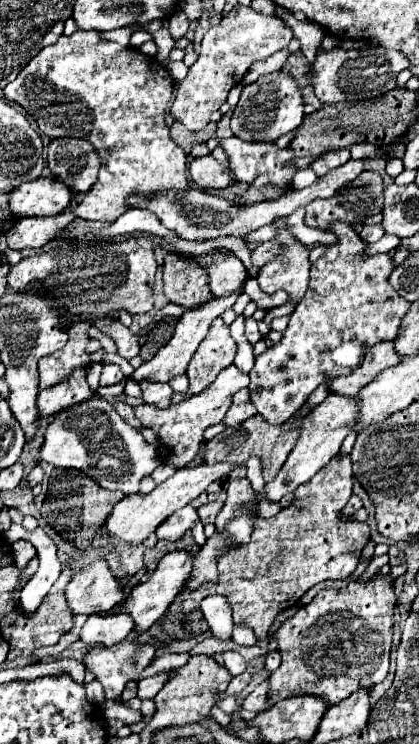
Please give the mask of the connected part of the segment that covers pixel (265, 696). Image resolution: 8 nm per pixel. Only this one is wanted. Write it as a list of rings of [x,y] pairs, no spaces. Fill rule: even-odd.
[[[265,680],[263,684],[259,684],[259,686],[245,698],[243,708],[245,708],[245,710],[253,710],[253,712],[263,712],[263,710],[271,708],[271,704],[269,704],[269,692],[271,692],[271,688],[269,688],[269,682]]]

